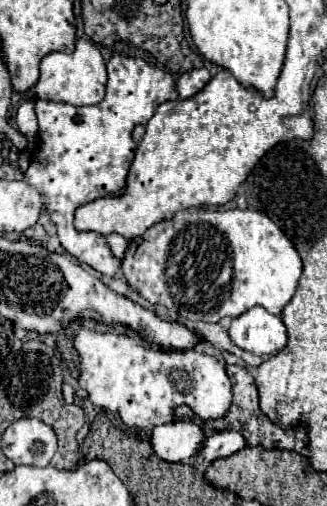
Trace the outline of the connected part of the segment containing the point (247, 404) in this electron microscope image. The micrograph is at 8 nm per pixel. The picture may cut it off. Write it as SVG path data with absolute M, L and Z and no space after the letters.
M227 366L227 376L233 384L233 406L231 406L231 412L223 418L223 420L209 420L205 422L207 428L215 430L215 432L221 432L221 430L237 430L247 446L263 446L263 448L285 448L285 450L295 450L295 452L305 452L307 448L307 430L303 426L297 426L289 432L285 432L283 428L277 428L259 408L259 396L257 396L257 388L255 388L255 380L253 376L241 368L241 366Z

